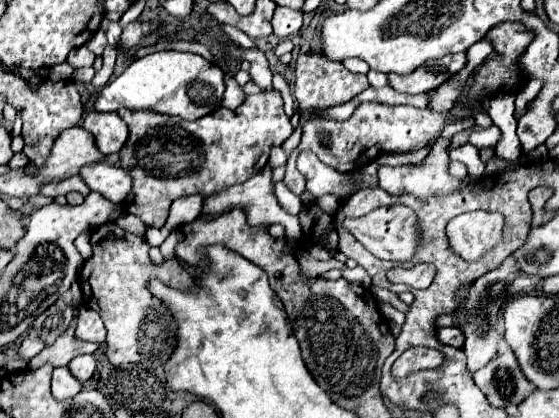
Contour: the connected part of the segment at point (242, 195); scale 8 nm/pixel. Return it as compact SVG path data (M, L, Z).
M267 165L263 171L259 171L259 175L247 179L245 183L239 183L239 185L233 185L229 189L225 189L223 193L219 195L213 195L209 199L203 201L203 213L205 215L217 215L217 213L223 213L225 209L245 209L247 213L247 221L251 227L271 227L275 223L283 225L285 227L285 239L287 241L297 241L301 237L301 225L299 225L299 217L295 215L289 215L277 201L275 197L275 191L273 191L273 183L271 183L271 167Z

